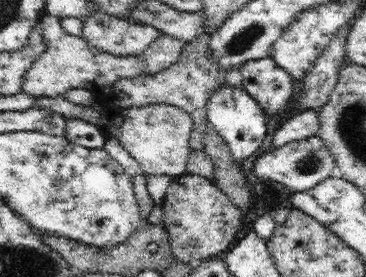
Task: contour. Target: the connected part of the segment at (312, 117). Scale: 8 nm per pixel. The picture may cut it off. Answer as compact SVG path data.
M318 110L304 111L285 121L273 135L272 143L275 148L282 147L290 141L306 139L314 136L319 128L320 113Z

